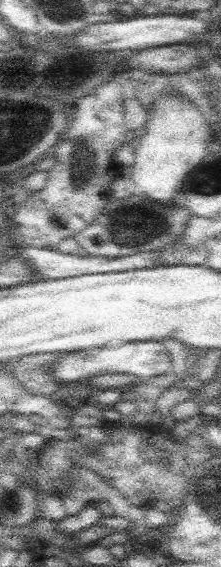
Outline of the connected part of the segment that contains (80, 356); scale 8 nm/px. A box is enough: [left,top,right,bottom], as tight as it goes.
[51,340,171,386]

